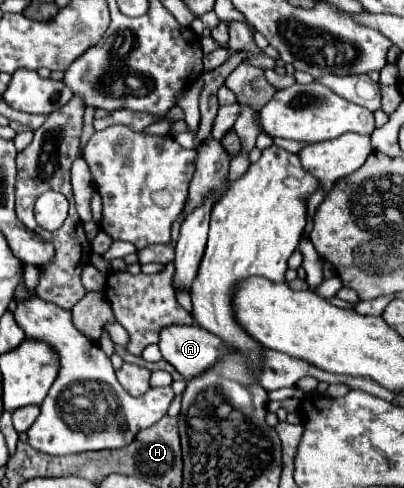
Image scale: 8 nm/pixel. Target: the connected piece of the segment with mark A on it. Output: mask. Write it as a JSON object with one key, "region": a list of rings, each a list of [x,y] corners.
{"region":[[[172,325],[160,331],[160,351],[164,355],[164,359],[188,381],[194,379],[198,375],[202,375],[202,371],[212,369],[220,357],[224,357],[226,353],[232,353],[232,349],[214,333],[202,329],[200,325]]]}

